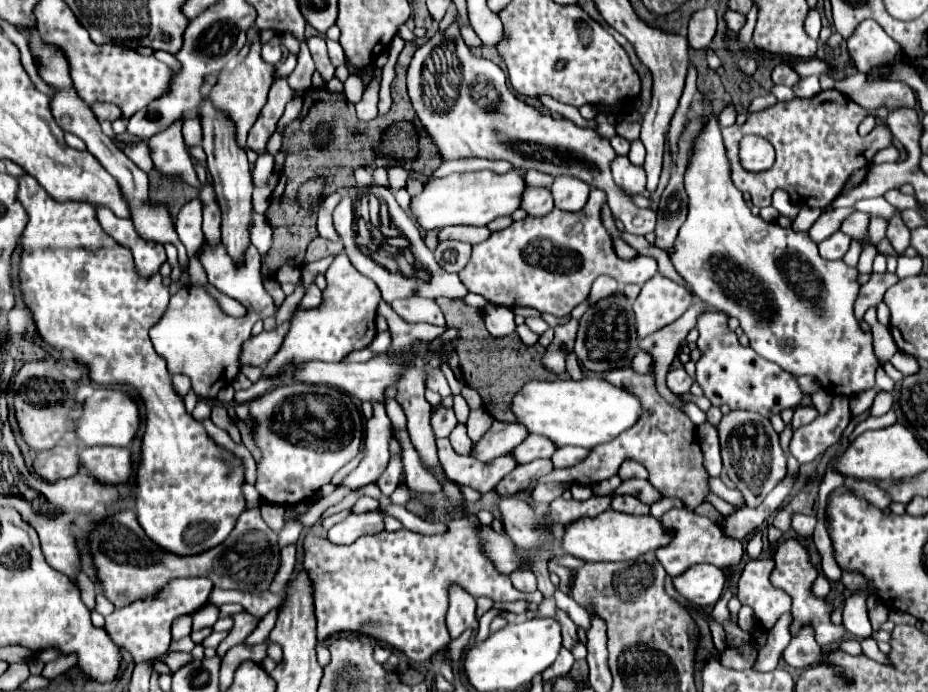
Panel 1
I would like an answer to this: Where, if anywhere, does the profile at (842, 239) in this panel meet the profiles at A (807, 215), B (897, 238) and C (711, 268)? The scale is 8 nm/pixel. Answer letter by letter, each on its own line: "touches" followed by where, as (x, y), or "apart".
A: apart
B: apart
C: touches (826, 258)

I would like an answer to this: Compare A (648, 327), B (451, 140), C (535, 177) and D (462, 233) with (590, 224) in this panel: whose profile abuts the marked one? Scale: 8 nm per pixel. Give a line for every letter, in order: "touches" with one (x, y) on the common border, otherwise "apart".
A: touches (649, 279)
B: touches (601, 190)
C: apart
D: touches (484, 240)

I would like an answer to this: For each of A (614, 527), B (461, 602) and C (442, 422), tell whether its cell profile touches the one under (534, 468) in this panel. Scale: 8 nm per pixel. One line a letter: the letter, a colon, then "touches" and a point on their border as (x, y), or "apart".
A: apart
B: apart
C: apart

